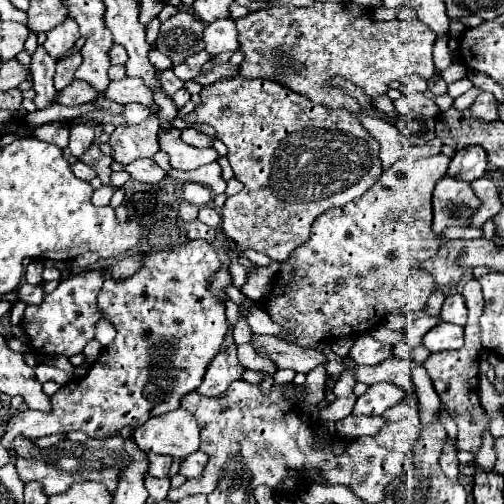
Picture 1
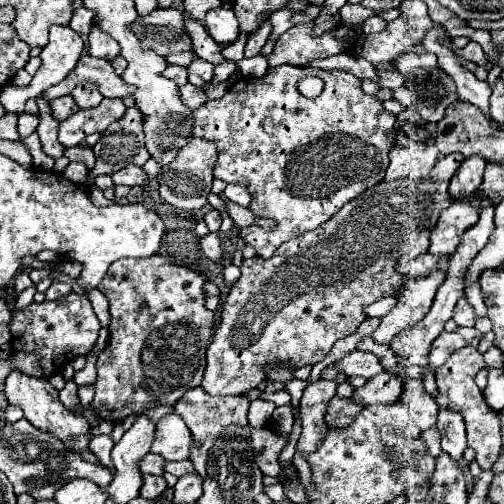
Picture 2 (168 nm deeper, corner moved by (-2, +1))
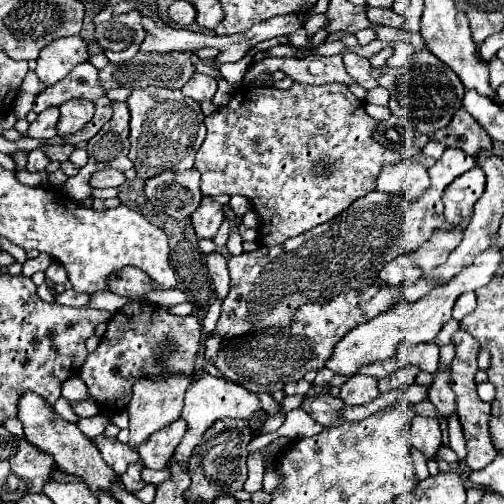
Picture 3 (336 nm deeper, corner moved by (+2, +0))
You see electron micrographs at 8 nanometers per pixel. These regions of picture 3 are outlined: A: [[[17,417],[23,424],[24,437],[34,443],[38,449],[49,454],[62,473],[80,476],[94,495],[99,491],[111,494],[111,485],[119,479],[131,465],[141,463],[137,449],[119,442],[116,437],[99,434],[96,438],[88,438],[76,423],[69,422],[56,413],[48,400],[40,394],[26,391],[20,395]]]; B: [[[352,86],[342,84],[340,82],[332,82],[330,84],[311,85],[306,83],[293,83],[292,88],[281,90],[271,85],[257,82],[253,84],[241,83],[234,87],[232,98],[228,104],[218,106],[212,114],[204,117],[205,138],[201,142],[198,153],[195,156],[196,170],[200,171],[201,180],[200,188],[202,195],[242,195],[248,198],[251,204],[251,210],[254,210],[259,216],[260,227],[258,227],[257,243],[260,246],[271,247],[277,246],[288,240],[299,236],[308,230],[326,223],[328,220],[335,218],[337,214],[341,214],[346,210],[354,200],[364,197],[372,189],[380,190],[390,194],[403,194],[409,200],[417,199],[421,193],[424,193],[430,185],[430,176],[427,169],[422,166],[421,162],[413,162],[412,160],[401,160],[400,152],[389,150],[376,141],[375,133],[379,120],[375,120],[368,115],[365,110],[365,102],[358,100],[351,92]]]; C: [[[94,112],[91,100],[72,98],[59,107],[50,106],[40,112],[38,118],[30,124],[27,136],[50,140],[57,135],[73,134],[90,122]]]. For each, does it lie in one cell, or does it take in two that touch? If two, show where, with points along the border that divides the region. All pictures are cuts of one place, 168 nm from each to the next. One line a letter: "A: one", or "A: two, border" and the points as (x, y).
A: two, border (92, 439), (91, 441), (97, 447), (103, 461), (118, 477)
B: two, border (400, 160), (388, 162), (379, 171), (374, 183), (375, 188)
C: two, border (59, 106), (59, 120), (56, 124), (57, 134)

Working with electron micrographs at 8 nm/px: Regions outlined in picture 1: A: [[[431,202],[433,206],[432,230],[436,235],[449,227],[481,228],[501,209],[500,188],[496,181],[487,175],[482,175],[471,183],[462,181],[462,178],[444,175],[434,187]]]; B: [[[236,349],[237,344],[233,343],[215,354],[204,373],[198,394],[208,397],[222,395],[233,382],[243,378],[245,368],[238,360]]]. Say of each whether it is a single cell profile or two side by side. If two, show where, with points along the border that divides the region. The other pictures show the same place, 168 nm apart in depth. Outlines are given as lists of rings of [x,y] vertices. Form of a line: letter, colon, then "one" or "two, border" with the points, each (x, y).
A: two, border (471, 183), (471, 188), (480, 201), (480, 206), (471, 216), (470, 226)
B: one

